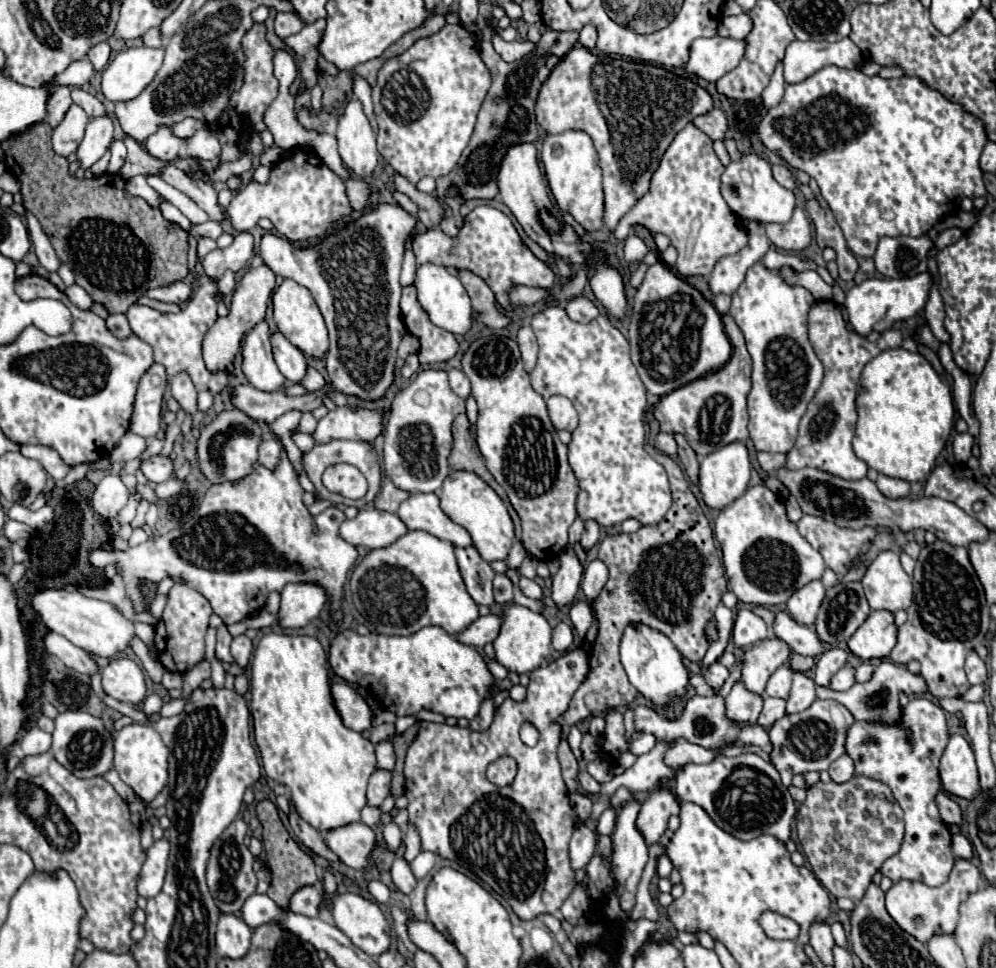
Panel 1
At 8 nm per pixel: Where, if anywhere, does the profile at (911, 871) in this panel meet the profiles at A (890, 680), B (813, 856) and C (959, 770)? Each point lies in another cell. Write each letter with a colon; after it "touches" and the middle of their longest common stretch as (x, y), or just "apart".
A: touches (882, 721)
B: touches (899, 807)
C: touches (939, 762)

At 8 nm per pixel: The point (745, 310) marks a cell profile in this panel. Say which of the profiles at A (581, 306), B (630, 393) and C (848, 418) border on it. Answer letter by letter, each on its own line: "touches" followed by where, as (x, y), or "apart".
A: apart
B: apart
C: touches (821, 380)

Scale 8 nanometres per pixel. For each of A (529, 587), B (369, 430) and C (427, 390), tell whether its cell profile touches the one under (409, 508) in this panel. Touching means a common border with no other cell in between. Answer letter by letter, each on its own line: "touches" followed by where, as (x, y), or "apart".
A: apart
B: apart
C: touches (424, 491)

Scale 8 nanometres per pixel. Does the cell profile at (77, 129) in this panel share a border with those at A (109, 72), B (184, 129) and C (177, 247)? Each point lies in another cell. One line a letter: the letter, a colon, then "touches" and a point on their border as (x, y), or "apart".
A: apart
B: apart
C: touches (52, 146)

